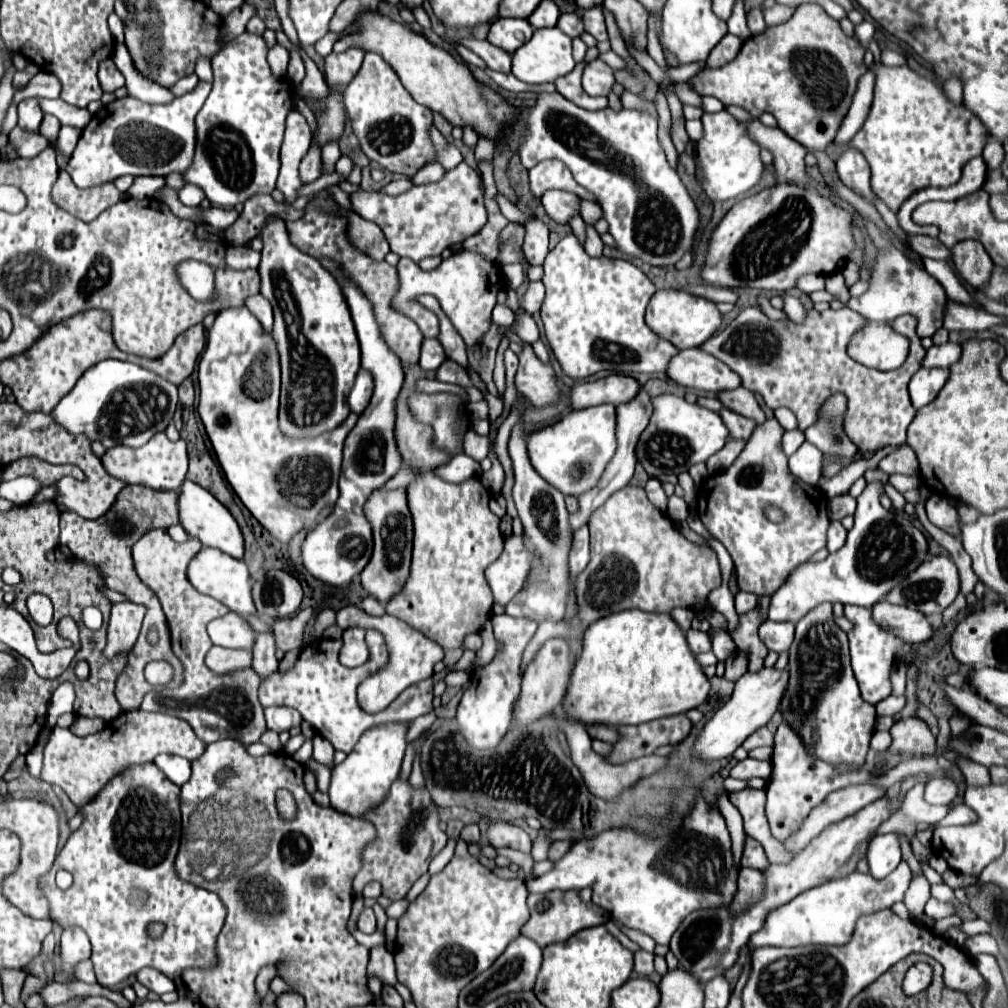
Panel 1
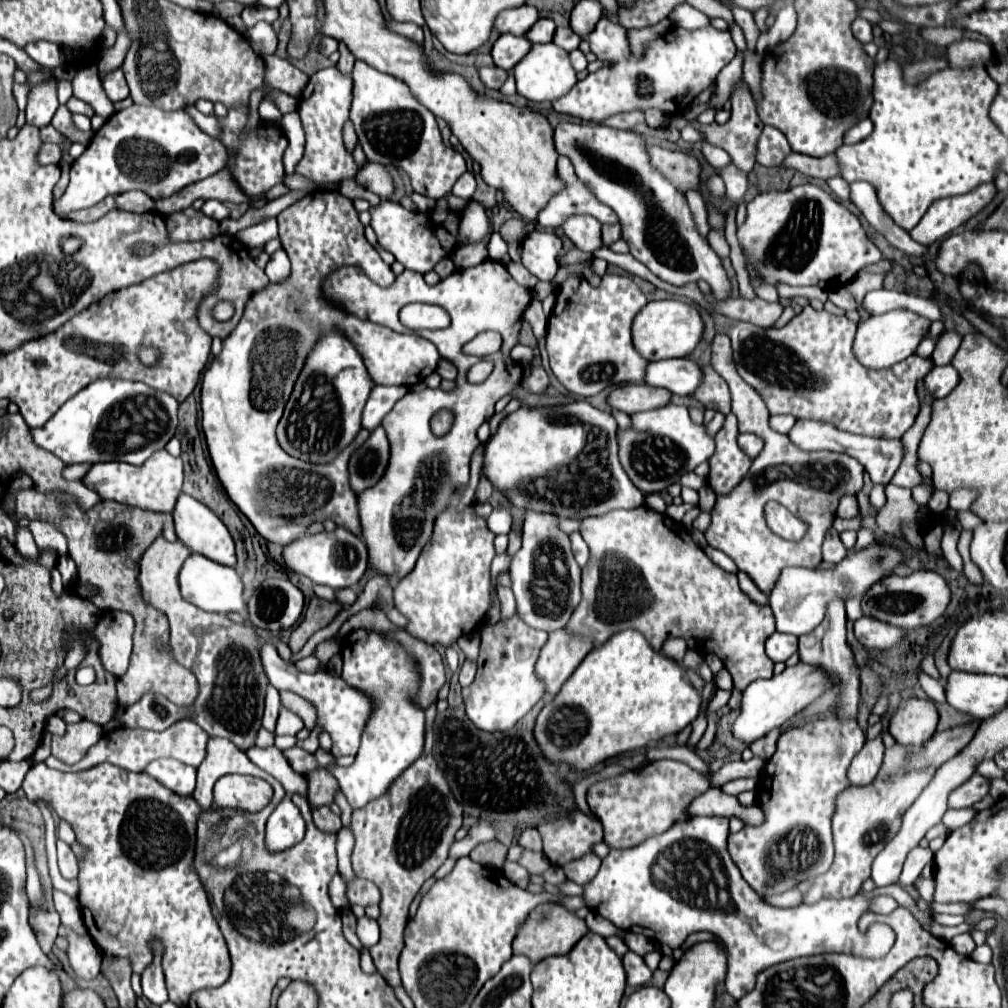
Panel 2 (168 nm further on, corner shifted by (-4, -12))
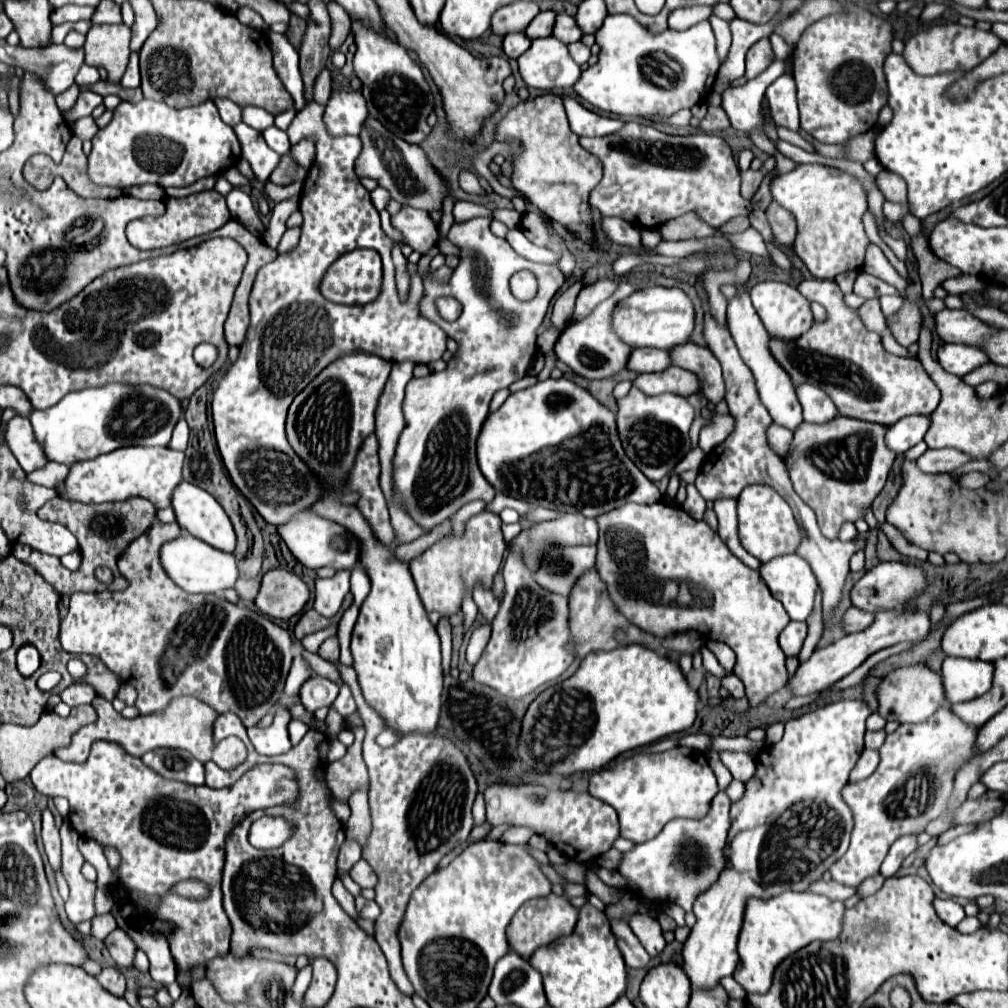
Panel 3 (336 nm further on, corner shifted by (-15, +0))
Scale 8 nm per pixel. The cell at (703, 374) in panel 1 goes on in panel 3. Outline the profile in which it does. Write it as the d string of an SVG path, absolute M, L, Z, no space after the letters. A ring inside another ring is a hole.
M632 349L626 369L634 371L634 373L654 373L654 371L662 371L670 367L670 355L668 351L660 351L660 349Z

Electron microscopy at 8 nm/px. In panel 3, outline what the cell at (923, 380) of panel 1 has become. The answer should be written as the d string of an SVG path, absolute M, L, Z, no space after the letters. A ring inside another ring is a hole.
M944 343L938 349L938 363L952 375L964 377L966 373L974 371L976 367L988 363L988 355L976 347L968 345L954 345Z

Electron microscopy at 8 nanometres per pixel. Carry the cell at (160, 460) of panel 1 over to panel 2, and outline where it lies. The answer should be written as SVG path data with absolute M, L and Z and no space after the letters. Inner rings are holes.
M161 449L153 453L153 457L149 457L149 461L145 461L143 465L129 465L119 461L95 463L83 477L83 483L87 483L89 489L101 493L101 499L121 501L147 511L171 513L183 487L183 461L181 457L173 457L165 449Z

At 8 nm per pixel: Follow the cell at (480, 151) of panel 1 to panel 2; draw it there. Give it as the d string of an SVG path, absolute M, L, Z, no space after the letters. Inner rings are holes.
M487 207L487 209L485 209L485 213L487 213L487 219L489 219L489 233L487 233L487 237L483 237L481 241L461 245L461 247L457 247L457 249L453 251L451 259L453 259L453 263L455 263L455 267L457 267L457 269L469 269L469 267L479 265L481 261L485 261L485 259L489 257L487 243L489 243L489 239L491 239L491 235L493 235L493 225L491 225L493 207Z

